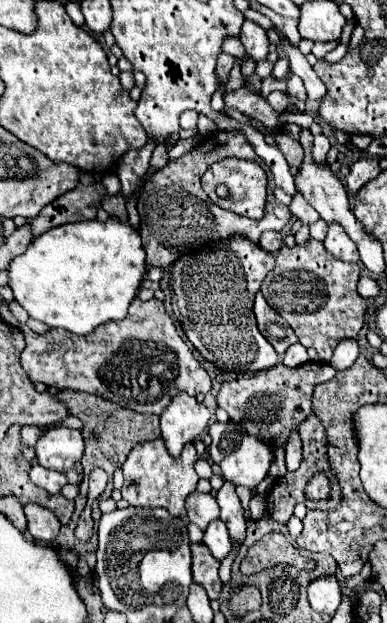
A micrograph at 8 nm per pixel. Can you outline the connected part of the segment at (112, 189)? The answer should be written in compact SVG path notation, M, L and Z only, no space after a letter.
M115 174L105 176L105 178L101 180L101 184L103 184L103 188L105 188L105 192L107 192L109 196L117 196L117 194L121 192L121 182L119 182L119 178L117 178Z

